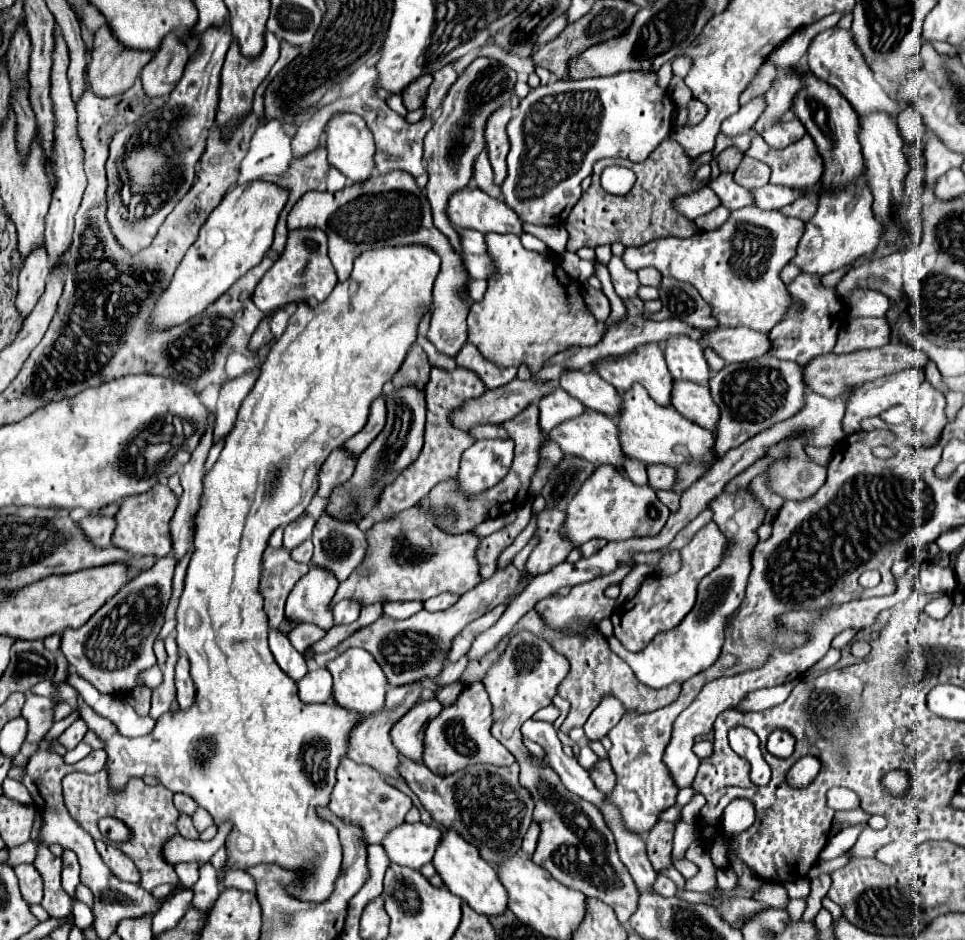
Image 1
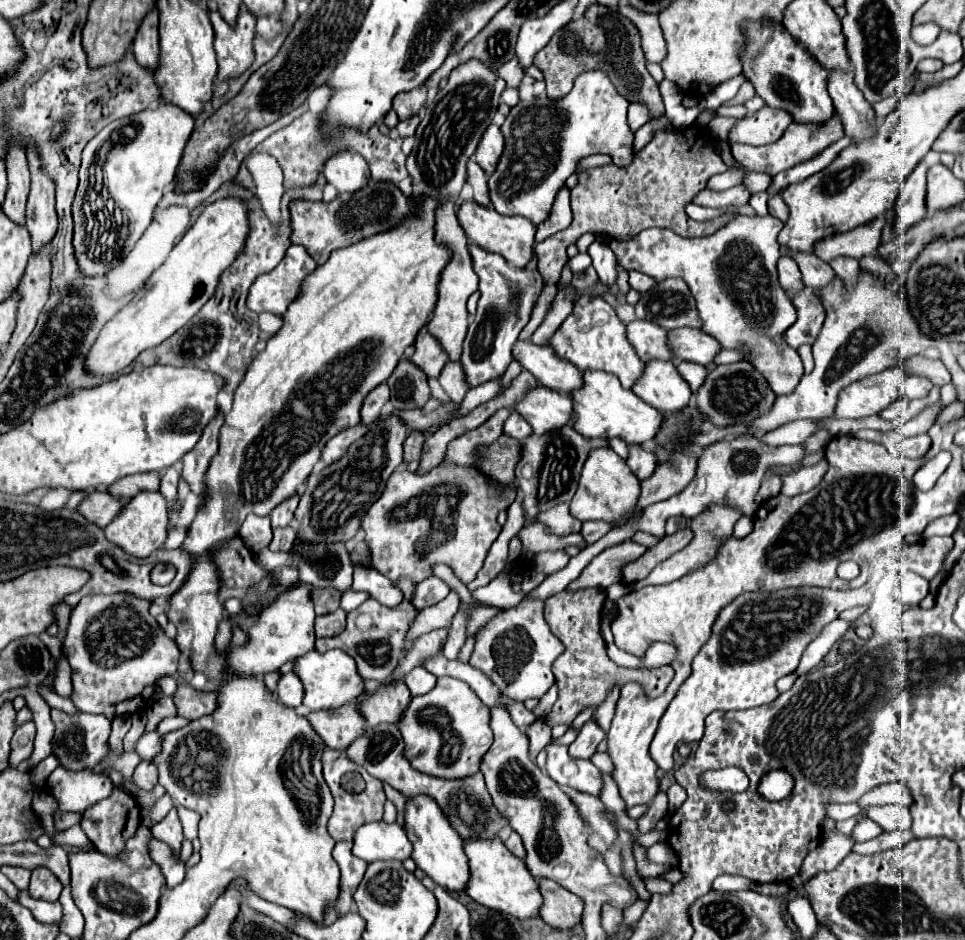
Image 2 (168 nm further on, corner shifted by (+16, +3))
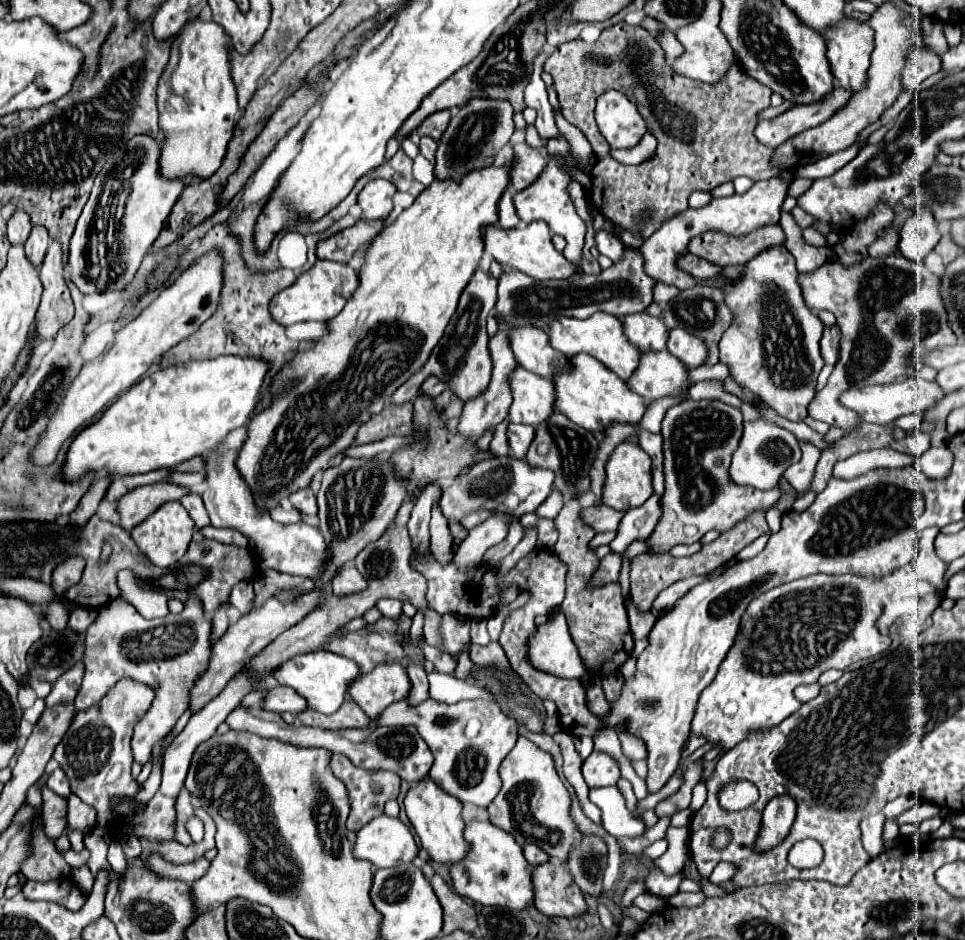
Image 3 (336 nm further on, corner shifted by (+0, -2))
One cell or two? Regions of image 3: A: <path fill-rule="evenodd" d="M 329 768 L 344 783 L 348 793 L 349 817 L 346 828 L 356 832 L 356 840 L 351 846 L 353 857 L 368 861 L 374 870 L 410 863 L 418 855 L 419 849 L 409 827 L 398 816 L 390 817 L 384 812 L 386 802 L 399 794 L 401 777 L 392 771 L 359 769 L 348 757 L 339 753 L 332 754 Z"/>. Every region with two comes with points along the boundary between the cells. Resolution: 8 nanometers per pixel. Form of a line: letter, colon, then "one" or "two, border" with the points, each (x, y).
A: two, border (383, 812), (368, 820), (356, 832)

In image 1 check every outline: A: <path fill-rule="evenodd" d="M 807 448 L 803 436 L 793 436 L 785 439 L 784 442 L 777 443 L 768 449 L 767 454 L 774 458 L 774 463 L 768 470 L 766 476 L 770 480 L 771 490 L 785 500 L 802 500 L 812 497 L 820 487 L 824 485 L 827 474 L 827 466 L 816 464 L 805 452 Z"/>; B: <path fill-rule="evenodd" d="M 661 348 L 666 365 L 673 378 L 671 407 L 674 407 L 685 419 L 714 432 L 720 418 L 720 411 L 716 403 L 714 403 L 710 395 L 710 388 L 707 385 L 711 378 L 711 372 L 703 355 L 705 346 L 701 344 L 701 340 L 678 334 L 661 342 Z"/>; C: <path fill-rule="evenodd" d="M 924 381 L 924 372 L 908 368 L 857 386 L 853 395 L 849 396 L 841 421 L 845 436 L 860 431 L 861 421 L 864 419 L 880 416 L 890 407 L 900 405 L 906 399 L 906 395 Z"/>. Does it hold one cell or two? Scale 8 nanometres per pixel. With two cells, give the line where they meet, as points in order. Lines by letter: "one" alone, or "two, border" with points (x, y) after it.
A: one
B: two, border (673, 380), (684, 379), (706, 384)
C: one

